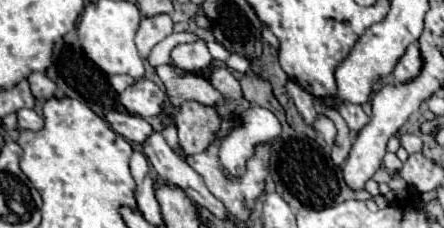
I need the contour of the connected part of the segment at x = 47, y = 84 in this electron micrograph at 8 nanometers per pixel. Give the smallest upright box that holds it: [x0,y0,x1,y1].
[28,72,56,102]

